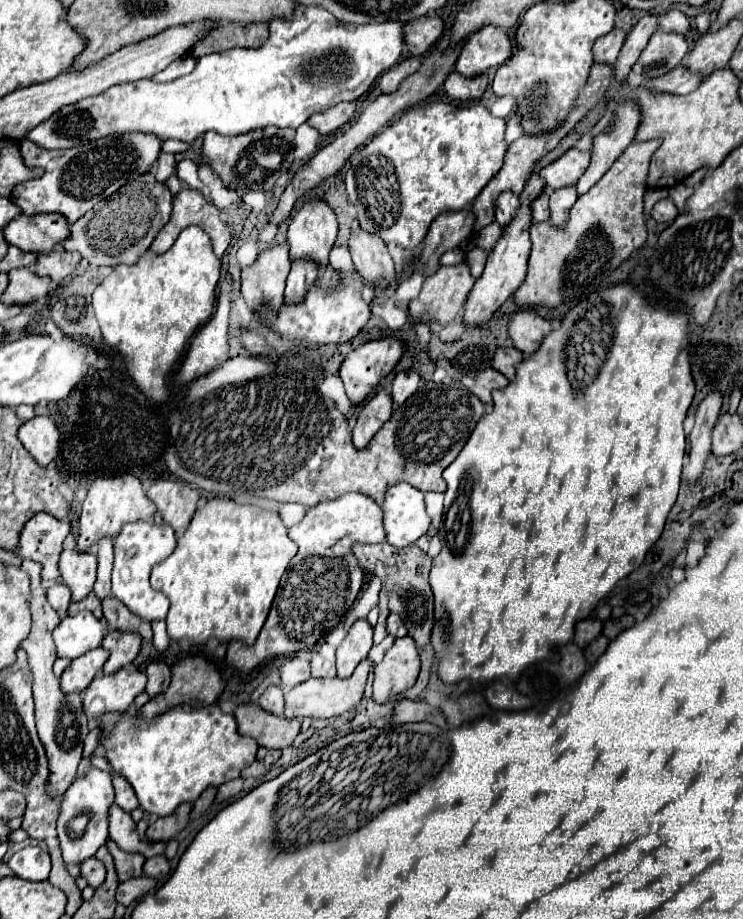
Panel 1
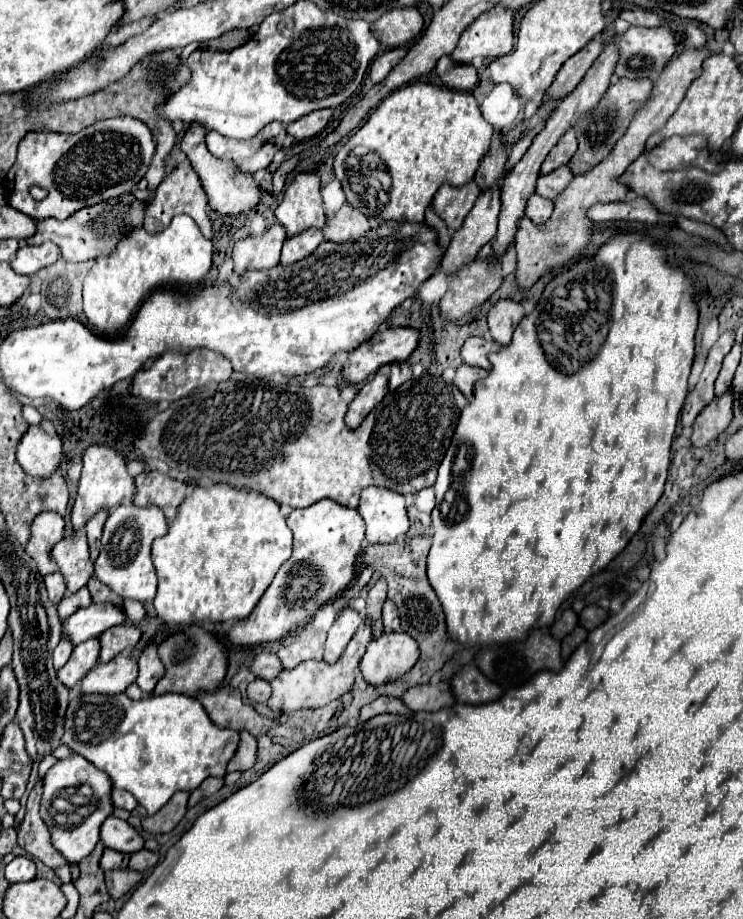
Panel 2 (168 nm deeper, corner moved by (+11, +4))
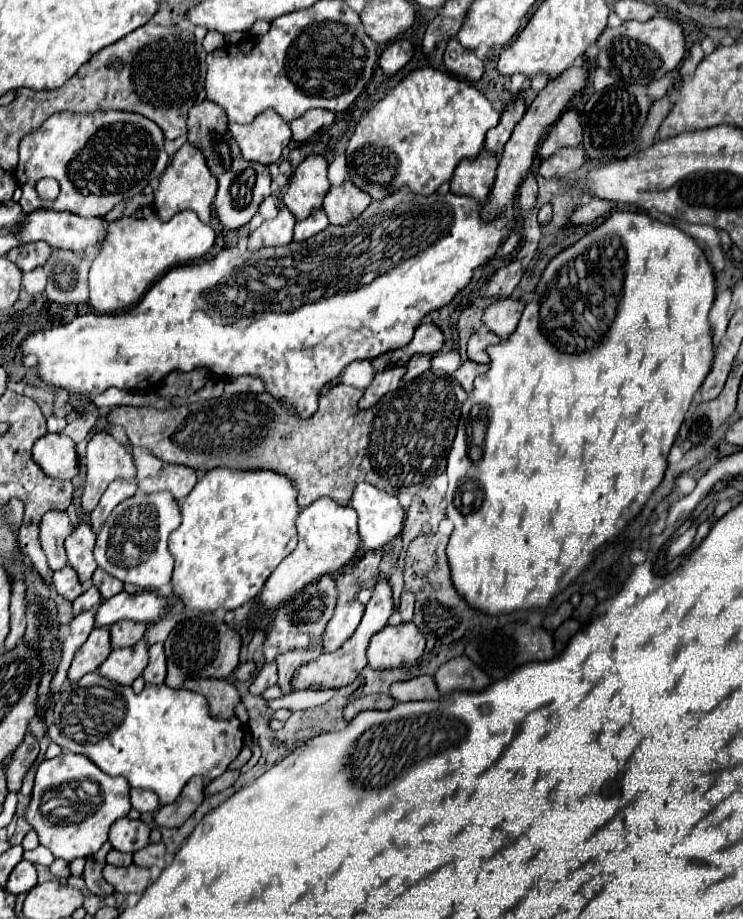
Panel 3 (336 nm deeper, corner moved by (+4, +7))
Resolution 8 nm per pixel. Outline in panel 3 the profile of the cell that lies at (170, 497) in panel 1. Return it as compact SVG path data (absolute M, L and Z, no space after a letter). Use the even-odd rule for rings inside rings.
M163 465L163 469L155 477L147 477L139 481L139 491L141 493L169 491L175 497L175 501L181 503L191 493L195 483L197 483L197 477L191 467Z

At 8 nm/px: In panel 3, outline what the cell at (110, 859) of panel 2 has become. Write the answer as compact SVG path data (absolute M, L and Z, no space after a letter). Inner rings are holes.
M111 849L111 851L107 853L107 863L117 865L117 867L127 867L127 865L133 863L133 855L131 855L131 853L121 853L121 851Z

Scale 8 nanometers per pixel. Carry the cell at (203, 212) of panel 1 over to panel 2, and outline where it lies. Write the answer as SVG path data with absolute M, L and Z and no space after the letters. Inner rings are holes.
M184 160L184 162L180 162L170 174L166 174L166 178L160 182L160 186L158 186L152 202L150 202L148 208L146 208L144 228L146 228L148 232L156 234L156 232L164 230L164 226L168 226L168 222L180 212L180 214L192 216L192 218L196 220L198 228L202 230L202 234L204 234L206 238L212 238L212 222L210 222L208 214L206 214L206 208L208 208L208 200L206 200L206 194L204 194L204 190L202 190L200 178L198 178L198 174L194 172L194 168L190 166L190 162Z

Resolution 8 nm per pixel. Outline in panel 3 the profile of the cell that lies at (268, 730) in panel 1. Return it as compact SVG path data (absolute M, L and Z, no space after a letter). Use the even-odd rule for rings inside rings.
M189 679L183 687L205 695L211 707L211 715L219 719L233 719L235 703L241 703L237 687L227 679Z

